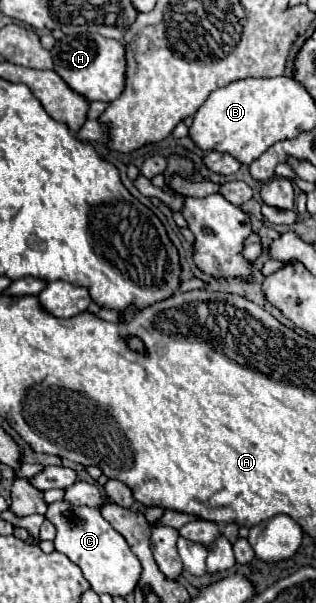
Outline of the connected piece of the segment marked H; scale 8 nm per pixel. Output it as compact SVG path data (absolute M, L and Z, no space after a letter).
M76 34L76 36L64 36L60 38L54 48L50 50L54 72L80 96L84 96L88 102L100 100L110 102L116 100L122 94L124 74L126 74L126 58L122 42L104 38L100 34Z

